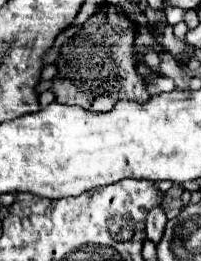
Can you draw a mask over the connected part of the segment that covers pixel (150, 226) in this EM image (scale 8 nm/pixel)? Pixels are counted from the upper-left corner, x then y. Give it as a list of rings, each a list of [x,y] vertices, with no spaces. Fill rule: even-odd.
[[[154,206],[154,208],[148,212],[148,218],[146,218],[146,234],[148,234],[148,238],[150,238],[154,244],[162,238],[166,220],[168,220],[168,218],[166,218],[162,206]]]

